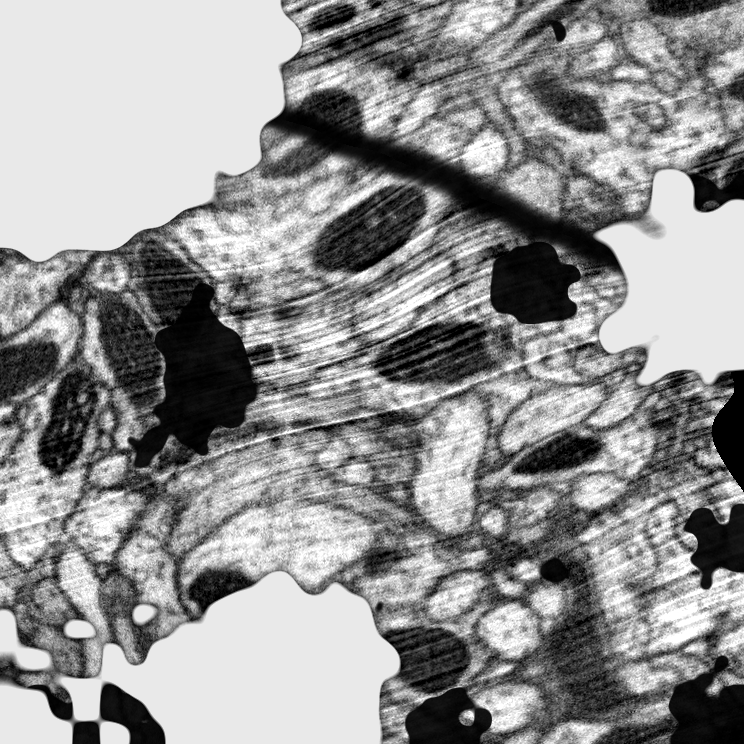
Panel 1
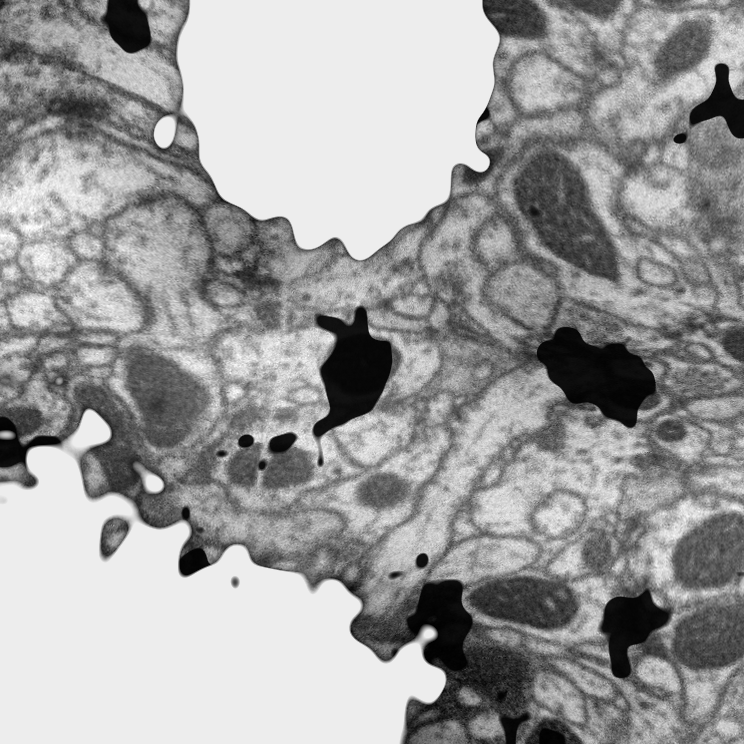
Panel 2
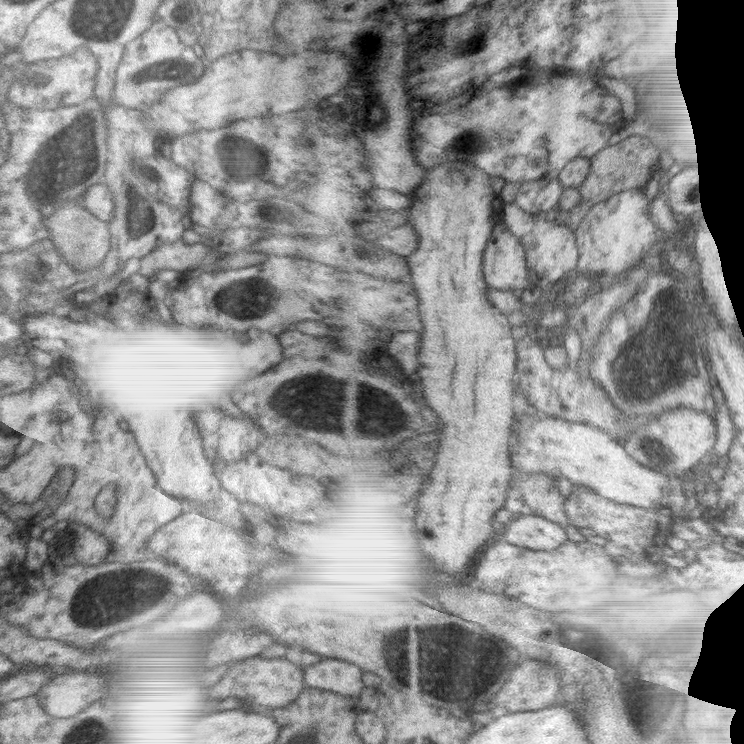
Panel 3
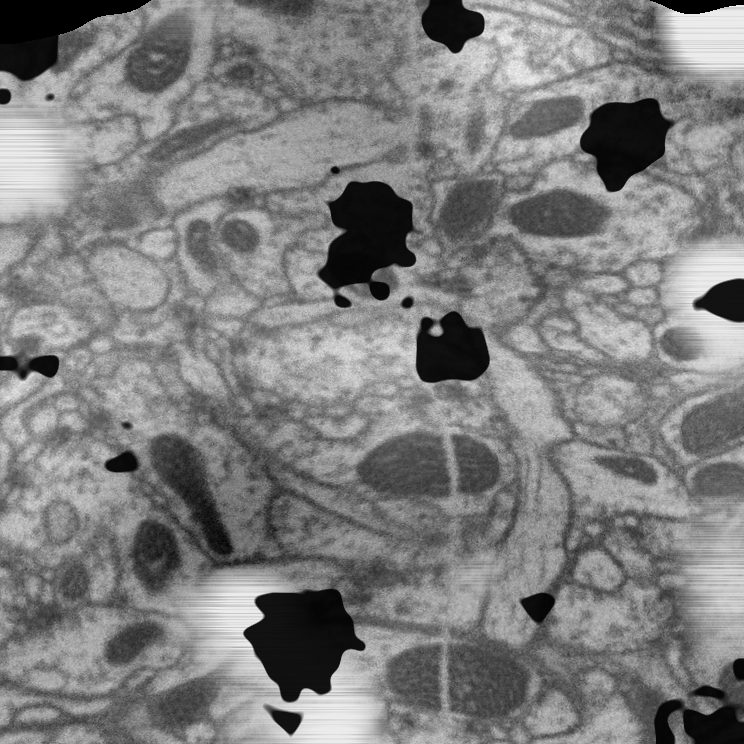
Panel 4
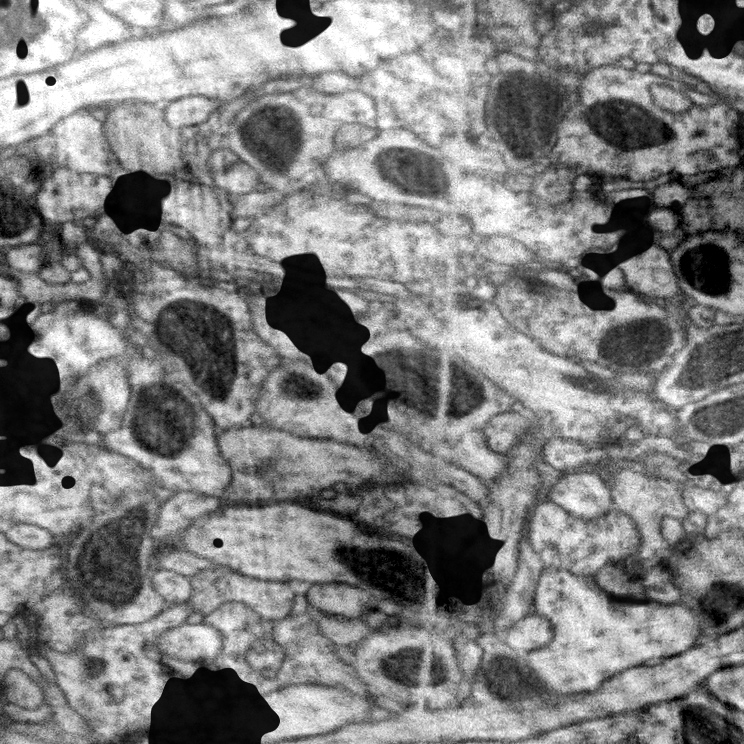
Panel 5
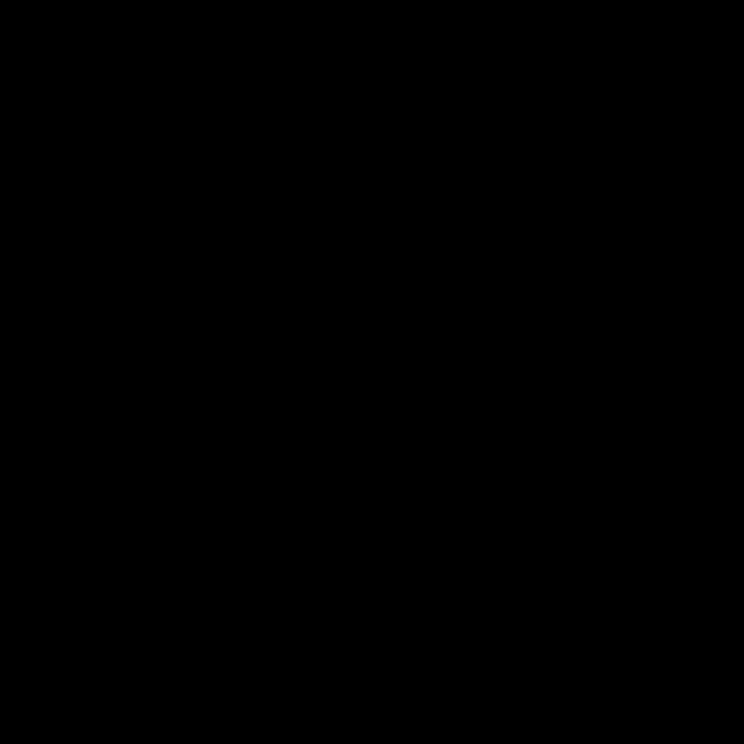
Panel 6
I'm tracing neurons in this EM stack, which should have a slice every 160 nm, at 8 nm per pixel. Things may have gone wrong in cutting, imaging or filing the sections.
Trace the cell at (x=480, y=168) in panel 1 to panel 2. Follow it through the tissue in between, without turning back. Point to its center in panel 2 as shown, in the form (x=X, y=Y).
(x=499, y=240)

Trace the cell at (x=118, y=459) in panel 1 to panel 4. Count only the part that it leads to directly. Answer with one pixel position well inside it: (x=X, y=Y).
(x=594, y=568)

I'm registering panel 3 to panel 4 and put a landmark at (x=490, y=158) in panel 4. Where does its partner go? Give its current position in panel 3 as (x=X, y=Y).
(x=409, y=95)

